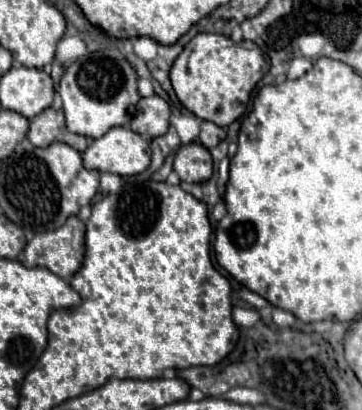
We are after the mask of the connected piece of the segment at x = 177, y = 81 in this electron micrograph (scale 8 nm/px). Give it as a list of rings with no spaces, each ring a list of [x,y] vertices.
[[[196,34],[178,54],[170,68],[170,80],[180,104],[200,120],[218,126],[230,126],[248,106],[250,92],[258,80],[268,72],[268,62],[262,50],[250,42],[232,42],[224,34]]]

